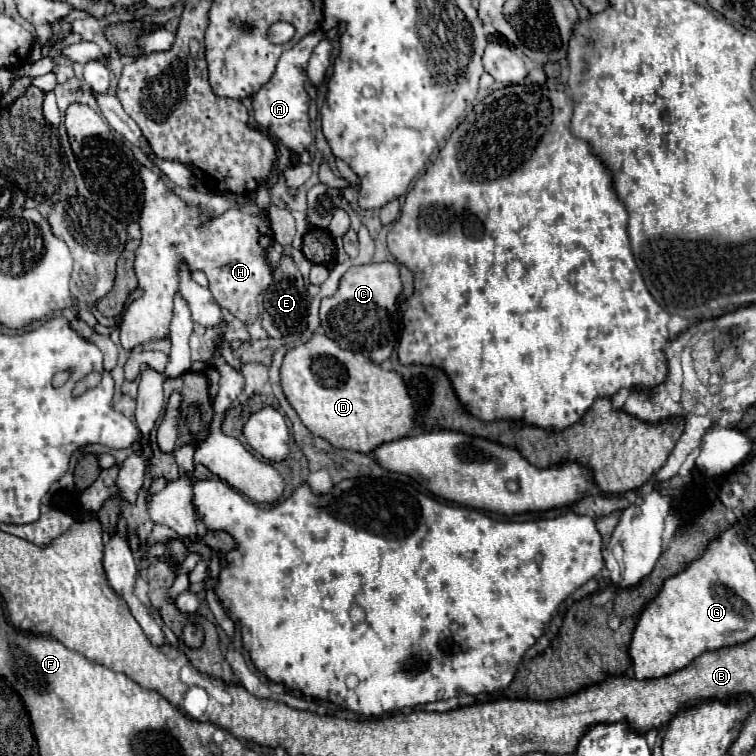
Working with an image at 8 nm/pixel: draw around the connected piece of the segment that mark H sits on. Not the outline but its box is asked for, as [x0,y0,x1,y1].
[121,166,273,350]

